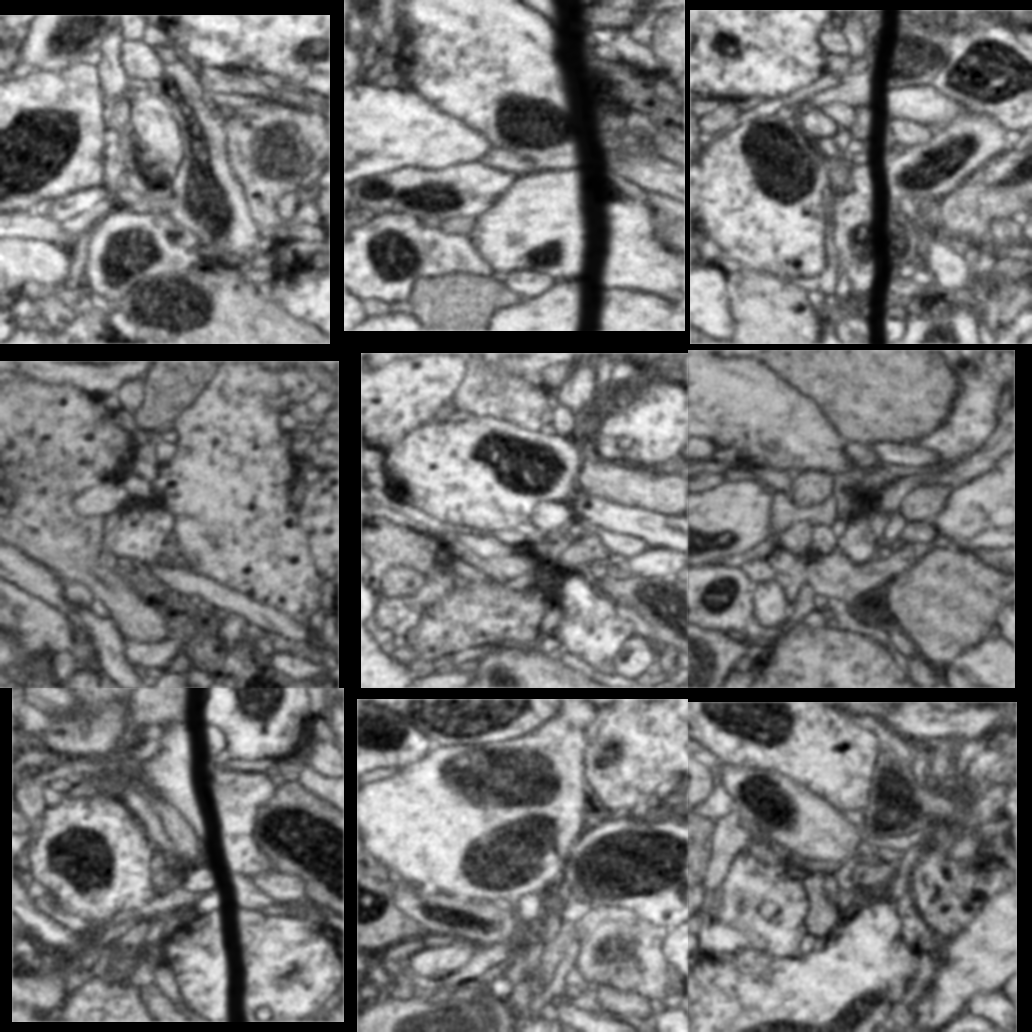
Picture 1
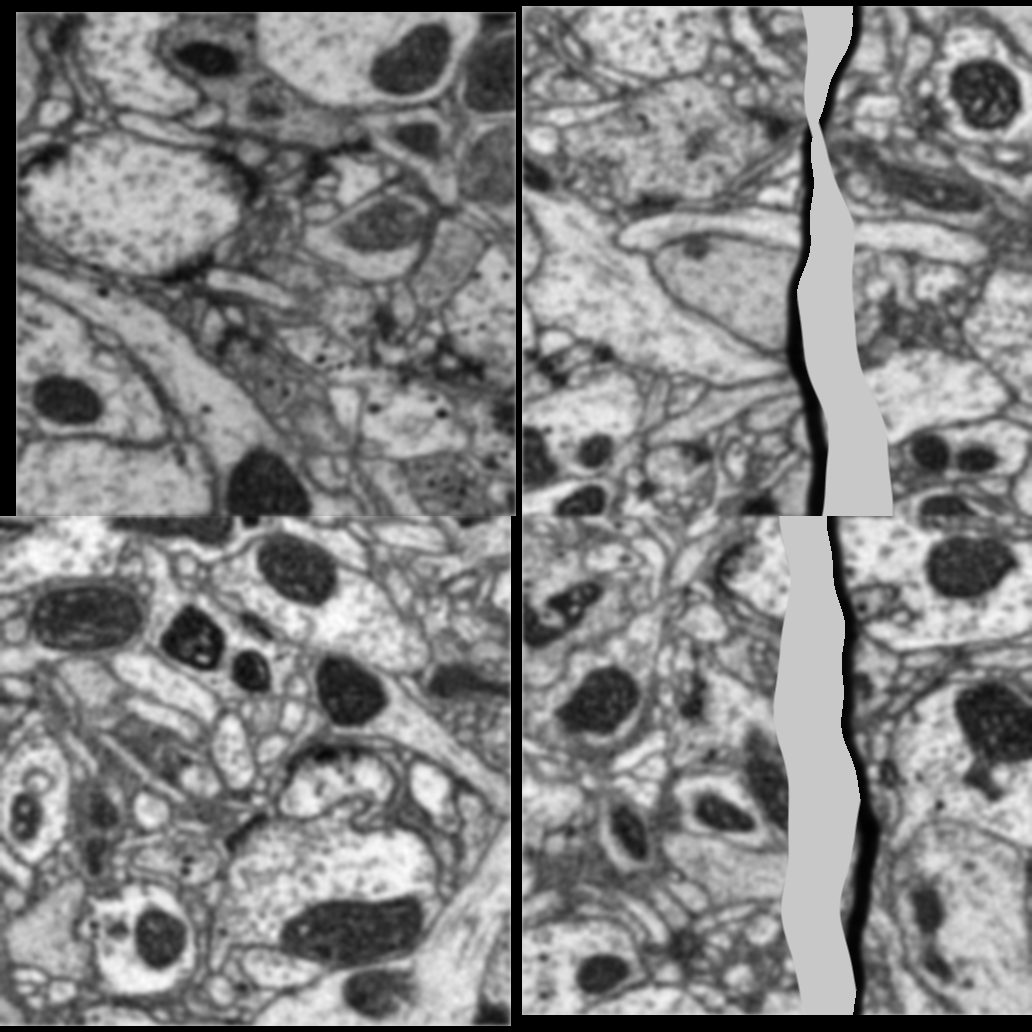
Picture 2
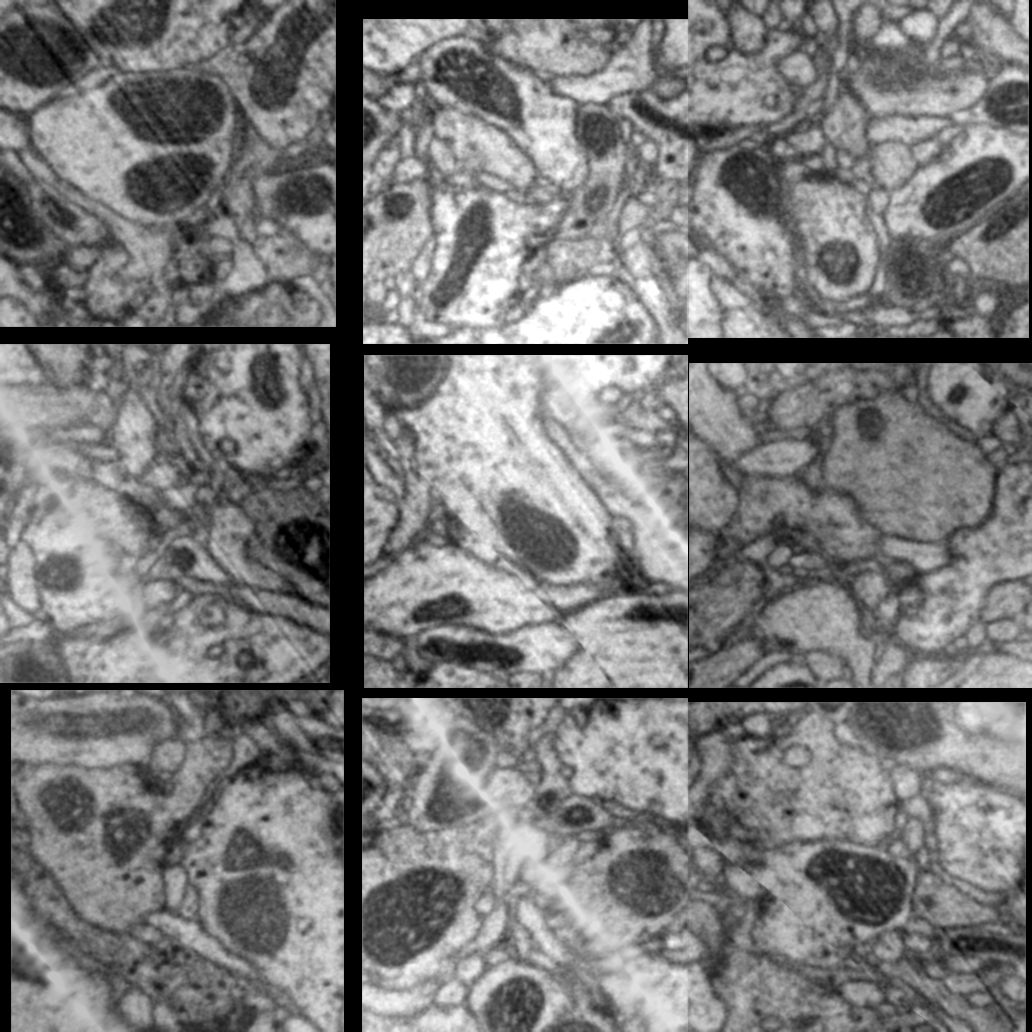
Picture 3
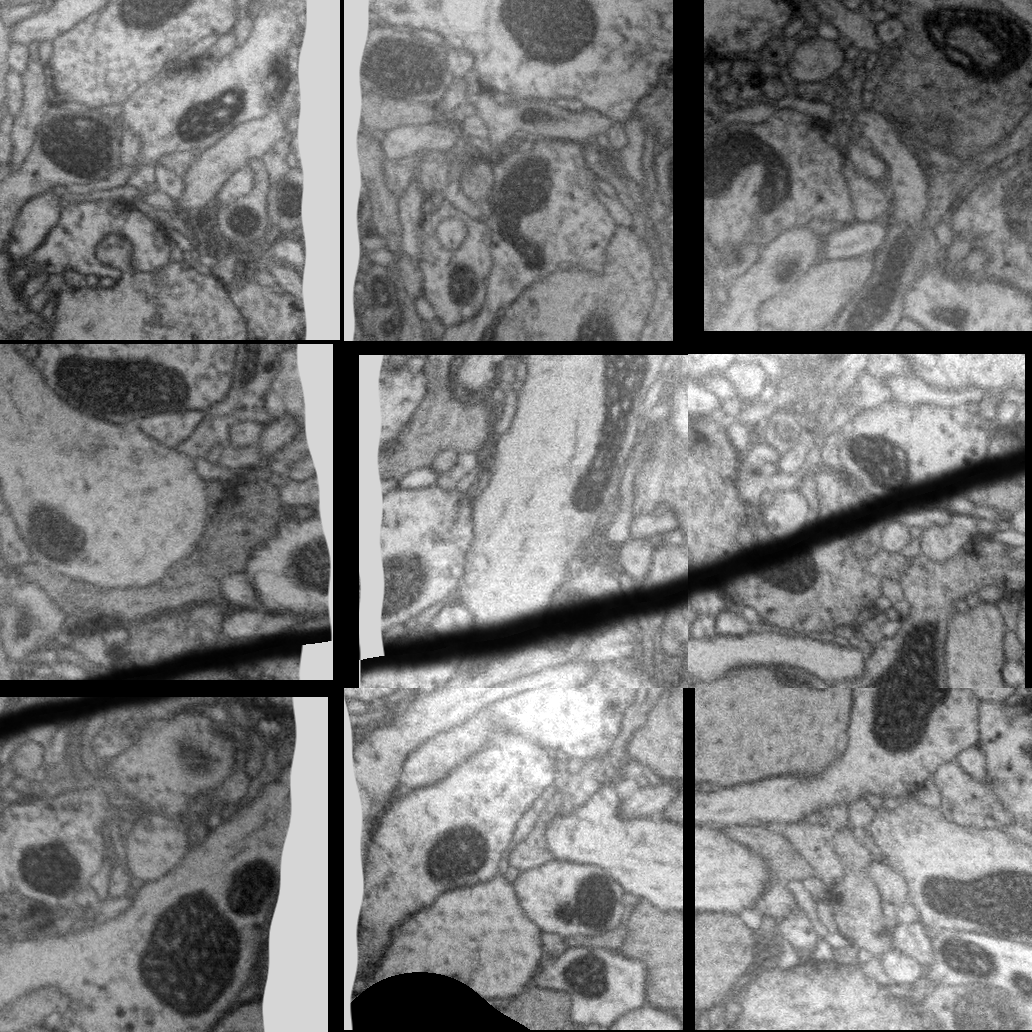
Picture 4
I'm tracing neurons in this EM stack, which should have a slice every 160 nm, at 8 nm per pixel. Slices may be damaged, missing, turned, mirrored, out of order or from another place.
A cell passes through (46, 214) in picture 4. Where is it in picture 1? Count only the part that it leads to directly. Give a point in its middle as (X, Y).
(783, 1025)

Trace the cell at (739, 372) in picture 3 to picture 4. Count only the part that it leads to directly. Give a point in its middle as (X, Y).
(939, 542)

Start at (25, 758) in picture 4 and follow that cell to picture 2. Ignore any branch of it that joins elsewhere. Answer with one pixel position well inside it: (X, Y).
(403, 308)

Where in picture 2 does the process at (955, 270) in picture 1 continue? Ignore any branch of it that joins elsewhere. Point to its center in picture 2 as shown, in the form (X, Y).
(151, 812)

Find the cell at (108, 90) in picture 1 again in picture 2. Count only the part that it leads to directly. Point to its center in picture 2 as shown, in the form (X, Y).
(689, 561)

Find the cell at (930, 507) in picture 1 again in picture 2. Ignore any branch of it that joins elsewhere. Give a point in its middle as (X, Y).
(773, 415)

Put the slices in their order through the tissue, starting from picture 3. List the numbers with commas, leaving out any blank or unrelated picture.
3, 1, 2, 4

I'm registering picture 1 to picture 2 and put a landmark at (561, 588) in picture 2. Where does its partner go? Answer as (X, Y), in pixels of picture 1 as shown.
(0, 31)

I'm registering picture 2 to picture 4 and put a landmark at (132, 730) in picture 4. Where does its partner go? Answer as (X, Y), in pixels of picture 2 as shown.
(308, 293)

